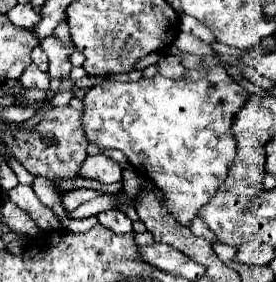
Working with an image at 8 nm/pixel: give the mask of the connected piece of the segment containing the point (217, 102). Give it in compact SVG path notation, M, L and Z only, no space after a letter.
M223 65L207 67L207 69L205 69L205 67L201 67L201 69L191 69L183 81L175 81L175 79L163 77L161 73L157 73L157 75L151 77L151 79L139 79L139 81L135 81L135 83L103 81L103 83L91 87L91 89L87 91L87 95L83 97L83 103L85 103L85 107L83 107L83 125L85 125L87 139L93 141L93 143L97 143L99 149L119 149L119 151L125 153L125 157L129 159L129 163L131 163L133 167L137 167L137 169L143 167L143 171L147 171L147 177L149 177L151 181L155 181L155 185L157 185L159 189L163 189L163 193L165 193L165 205L167 205L167 209L173 213L173 217L175 217L181 225L189 227L191 221L195 219L197 211L199 211L203 205L207 205L207 203L215 197L215 193L219 191L219 187L223 185L223 181L225 181L227 175L229 175L229 167L231 167L231 163L235 161L235 155L237 155L237 143L235 143L235 137L233 137L233 133L231 133L231 123L233 123L235 113L245 105L247 97L251 97L251 95L247 95L247 91L227 75L227 71L225 71Z

